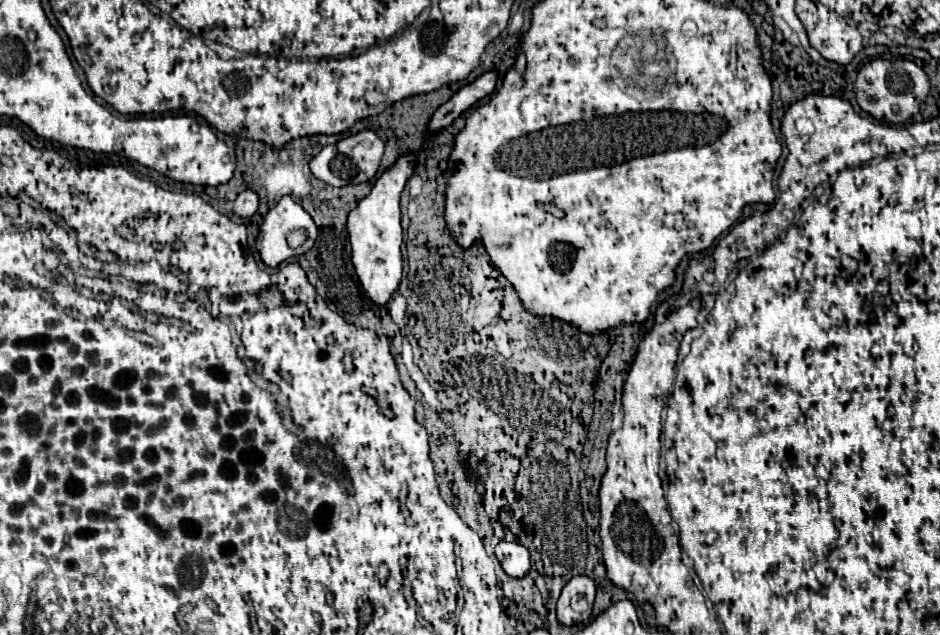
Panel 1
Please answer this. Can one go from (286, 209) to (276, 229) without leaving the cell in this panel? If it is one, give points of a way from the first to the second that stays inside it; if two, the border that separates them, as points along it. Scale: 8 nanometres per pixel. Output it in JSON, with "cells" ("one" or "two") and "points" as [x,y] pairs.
{"cells":"one","points":[[289,221]]}

